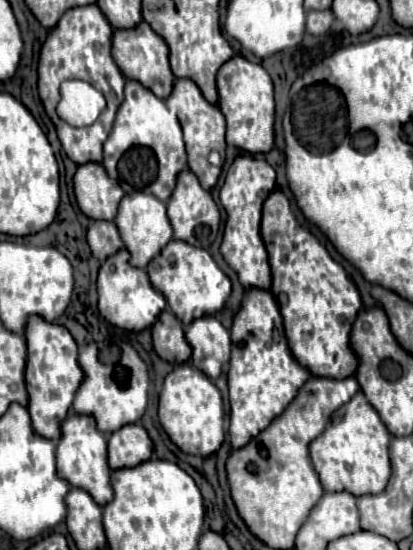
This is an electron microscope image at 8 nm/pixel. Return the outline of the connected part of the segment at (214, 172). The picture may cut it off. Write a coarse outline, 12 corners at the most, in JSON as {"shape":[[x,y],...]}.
{"shape":[[176,78],[166,106],[184,130],[190,170],[210,190],[226,122],[190,78]]}

